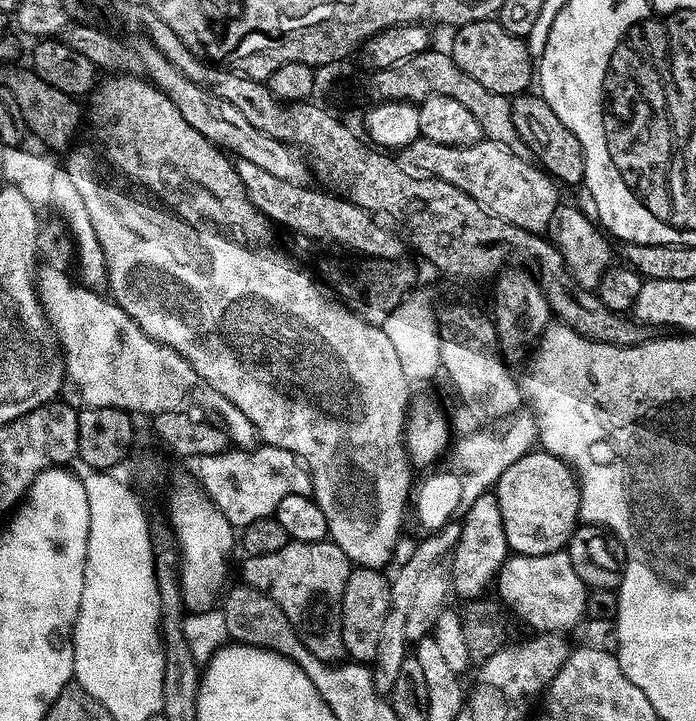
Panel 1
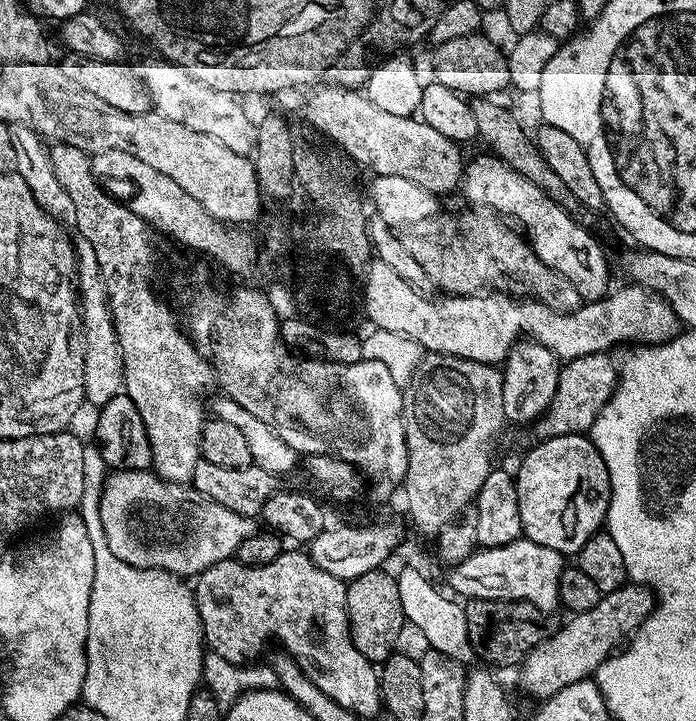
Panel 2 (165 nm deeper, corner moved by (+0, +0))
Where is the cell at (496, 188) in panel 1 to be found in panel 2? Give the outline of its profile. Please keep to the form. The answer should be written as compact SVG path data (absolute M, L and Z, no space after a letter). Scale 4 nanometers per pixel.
M320 87L309 98L304 116L318 131L325 132L332 139L329 141L356 161L361 169L369 168L369 173L377 176L410 178L410 182L433 194L448 192L455 184L457 187L461 183L466 160L460 157L461 145L457 141L438 134L434 126L426 126L426 122L416 116L390 114L374 106L363 91Z

